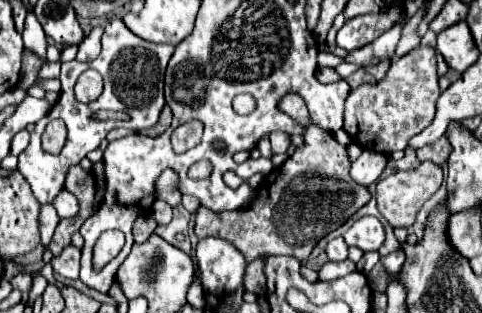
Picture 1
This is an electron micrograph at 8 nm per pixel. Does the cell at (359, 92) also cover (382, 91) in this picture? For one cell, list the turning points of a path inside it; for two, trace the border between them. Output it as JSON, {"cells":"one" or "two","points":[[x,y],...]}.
{"cells":"one","points":[[370,92]]}

